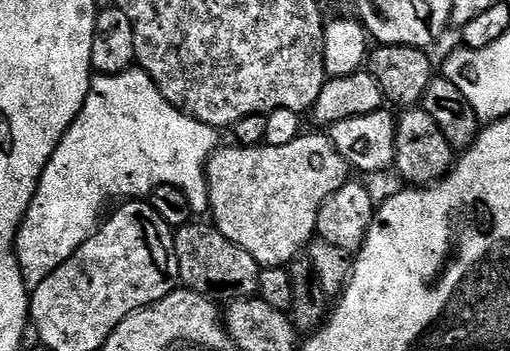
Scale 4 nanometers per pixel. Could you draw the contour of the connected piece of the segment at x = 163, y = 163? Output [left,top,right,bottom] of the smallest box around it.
[16,70,220,289]

